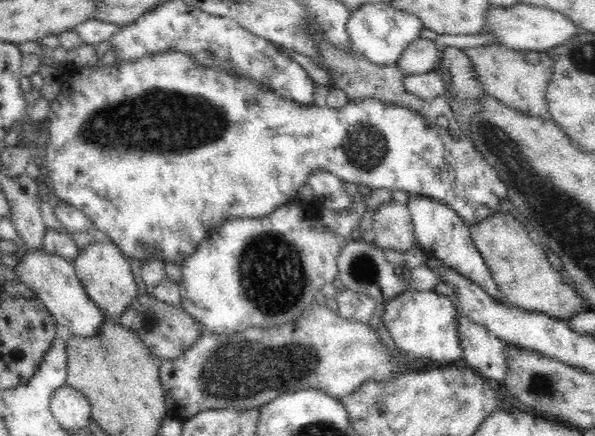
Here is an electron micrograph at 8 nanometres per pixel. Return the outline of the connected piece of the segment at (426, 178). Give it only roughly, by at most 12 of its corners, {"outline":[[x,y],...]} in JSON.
{"outline":[[178,49],[84,66],[46,177],[181,264],[314,171],[482,224],[472,136],[298,105]]}

